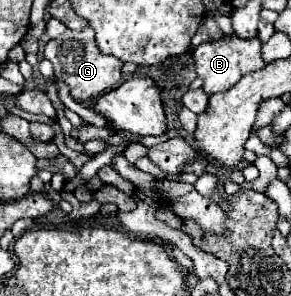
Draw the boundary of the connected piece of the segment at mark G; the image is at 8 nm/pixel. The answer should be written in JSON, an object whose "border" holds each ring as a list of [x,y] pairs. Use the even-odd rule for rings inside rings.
{"border":[[[86,28],[82,32],[66,30],[60,38],[50,40],[46,44],[46,58],[54,66],[54,78],[62,78],[64,84],[70,88],[70,96],[76,102],[86,102],[90,98],[98,98],[104,92],[110,92],[120,86],[122,82],[122,62],[114,56],[100,54],[94,42],[94,30]]]}

